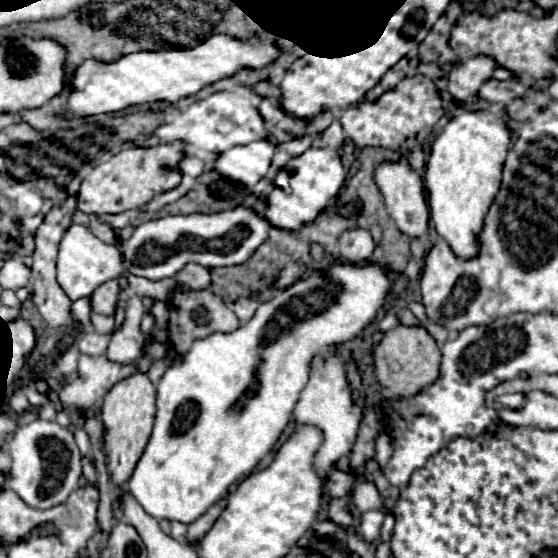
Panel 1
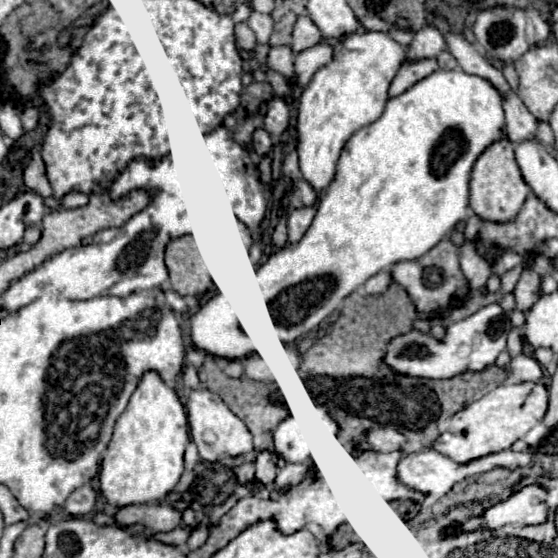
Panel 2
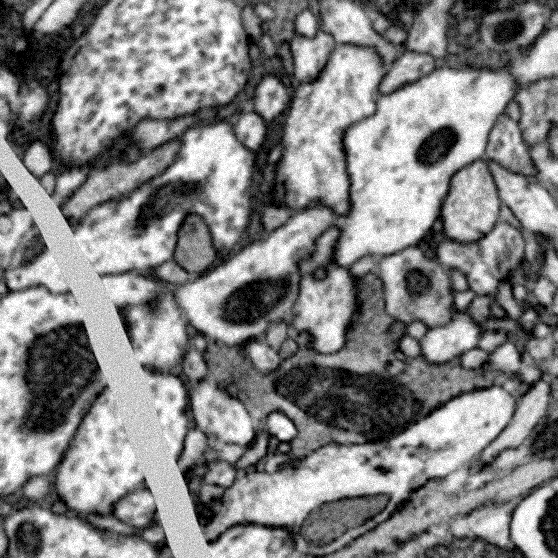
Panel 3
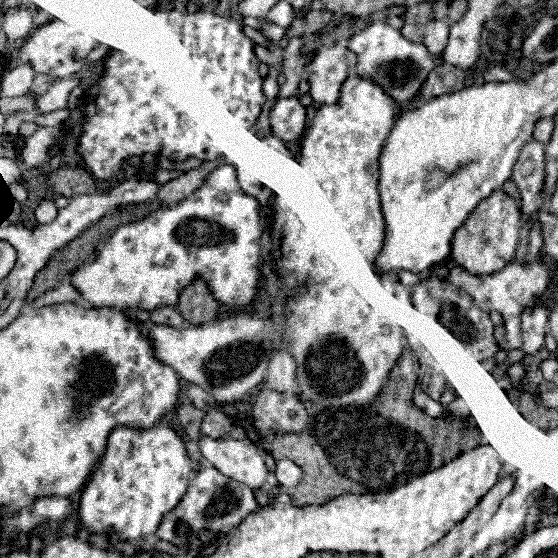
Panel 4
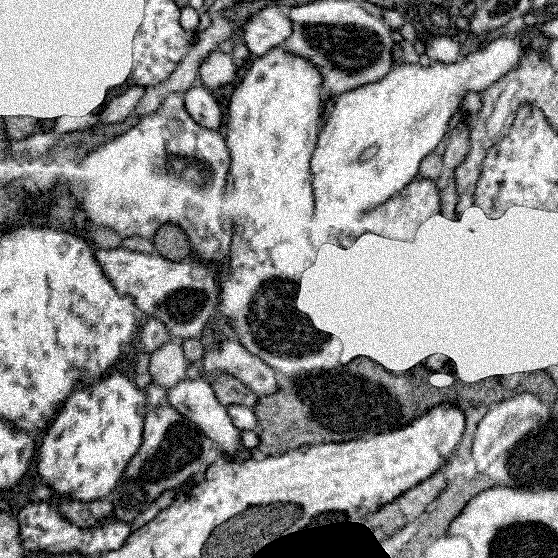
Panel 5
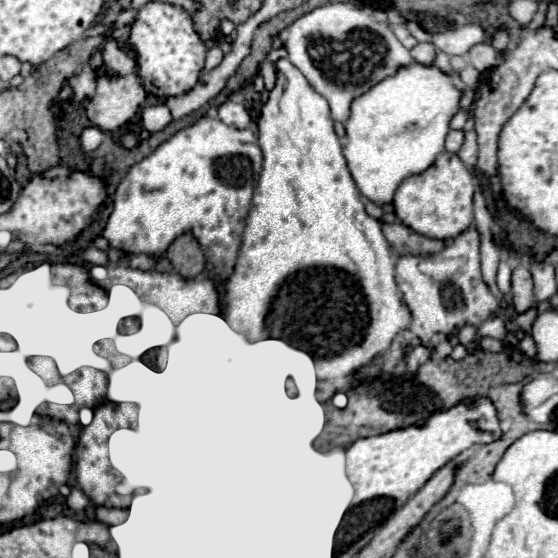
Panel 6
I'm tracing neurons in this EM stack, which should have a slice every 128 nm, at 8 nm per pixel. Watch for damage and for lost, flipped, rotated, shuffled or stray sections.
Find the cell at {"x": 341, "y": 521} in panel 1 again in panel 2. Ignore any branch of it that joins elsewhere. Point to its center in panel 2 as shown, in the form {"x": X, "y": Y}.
{"x": 282, "y": 86}

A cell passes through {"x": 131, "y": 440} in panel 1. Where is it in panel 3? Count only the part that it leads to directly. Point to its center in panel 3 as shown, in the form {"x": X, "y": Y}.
{"x": 469, "y": 211}

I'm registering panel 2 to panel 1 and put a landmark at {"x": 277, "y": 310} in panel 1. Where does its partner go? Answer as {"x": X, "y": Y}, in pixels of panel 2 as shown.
{"x": 342, "y": 284}

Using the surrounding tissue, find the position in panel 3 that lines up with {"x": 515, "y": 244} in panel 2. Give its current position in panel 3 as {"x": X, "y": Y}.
{"x": 488, "y": 249}

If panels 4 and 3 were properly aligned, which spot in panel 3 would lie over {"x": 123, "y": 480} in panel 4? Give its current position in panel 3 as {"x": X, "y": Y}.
{"x": 95, "y": 461}

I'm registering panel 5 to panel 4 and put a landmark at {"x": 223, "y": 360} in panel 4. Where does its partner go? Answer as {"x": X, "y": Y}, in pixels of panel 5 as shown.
{"x": 186, "y": 292}

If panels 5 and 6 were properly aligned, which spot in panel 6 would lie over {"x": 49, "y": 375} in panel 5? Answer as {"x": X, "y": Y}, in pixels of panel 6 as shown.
{"x": 73, "y": 381}

